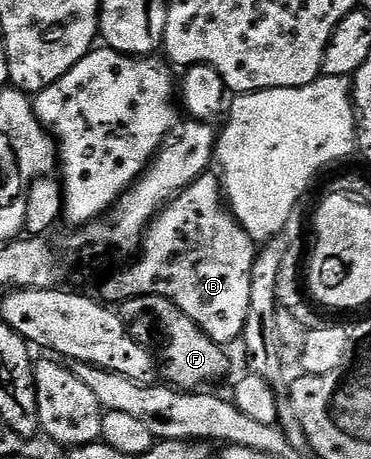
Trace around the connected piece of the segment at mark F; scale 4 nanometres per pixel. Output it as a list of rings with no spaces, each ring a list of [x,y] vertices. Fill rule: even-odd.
[[[139,296],[129,301],[128,307],[134,312],[151,312],[162,323],[162,332],[170,341],[166,344],[166,376],[173,387],[179,390],[202,390],[213,380],[218,380],[230,368],[226,357],[227,349],[215,342],[180,306],[163,296]]]

